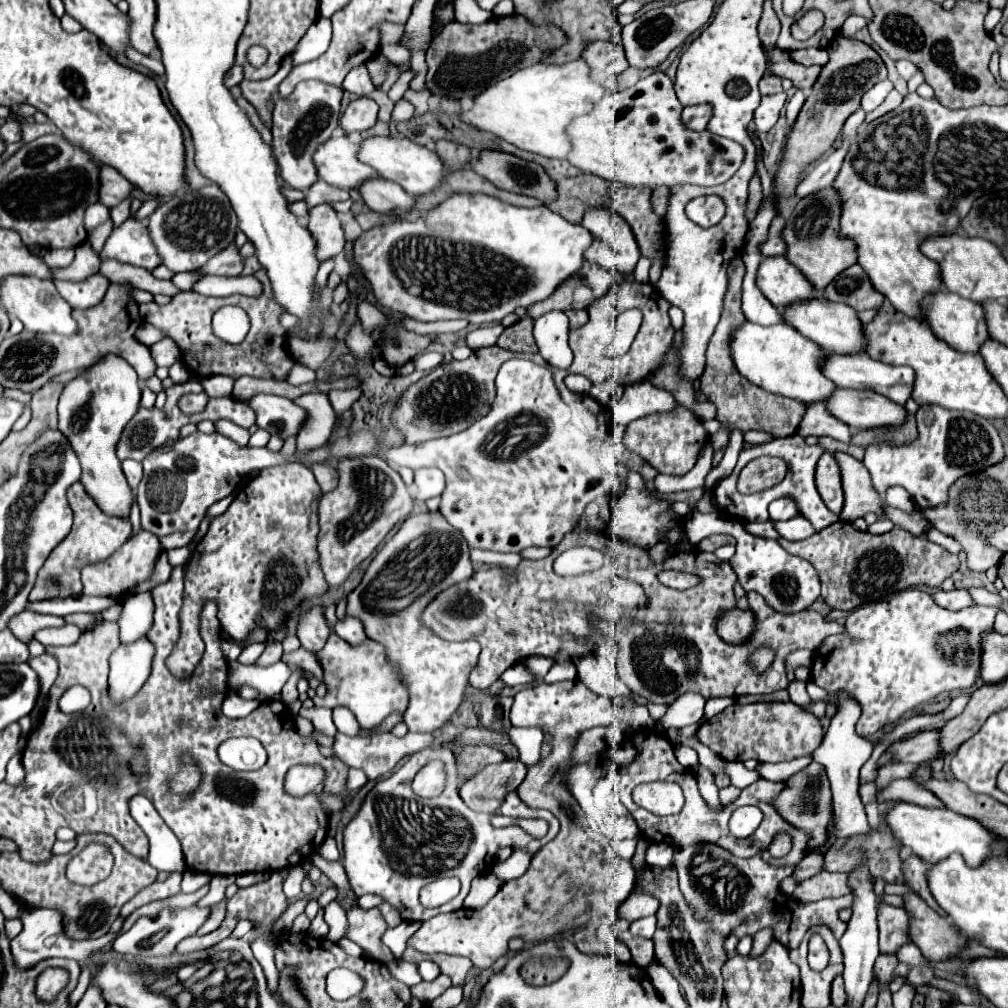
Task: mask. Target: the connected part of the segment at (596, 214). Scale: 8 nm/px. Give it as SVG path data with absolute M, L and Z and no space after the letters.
M592 208L586 212L584 220L582 220L582 226L586 230L592 232L594 236L594 242L592 246L586 250L586 258L590 262L596 262L608 270L616 270L620 274L632 274L638 260L640 260L640 250L638 250L638 244L634 240L634 234L630 230L630 226L624 222L624 218L620 218L620 214L616 214L614 210L608 210L608 208Z

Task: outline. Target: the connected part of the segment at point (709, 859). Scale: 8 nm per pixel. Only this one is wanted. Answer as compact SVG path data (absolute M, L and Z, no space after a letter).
M710 844L676 848L674 860L680 878L680 890L684 892L686 900L694 906L696 916L708 920L712 928L724 936L736 934L738 938L742 938L748 934L756 934L766 926L772 926L774 938L780 944L796 948L802 942L804 932L812 924L830 926L836 938L840 938L846 930L846 924L838 918L838 912L842 908L852 906L852 894L800 904L778 890L780 880L790 876L794 872L794 866L770 866L758 856L748 860L736 858L726 850Z

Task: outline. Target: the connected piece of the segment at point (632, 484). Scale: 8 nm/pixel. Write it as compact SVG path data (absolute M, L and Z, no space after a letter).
M630 470L626 476L626 492L624 494L616 494L614 504L612 504L612 518L610 518L610 526L608 532L612 534L612 538L618 540L628 540L636 546L644 546L644 548L652 548L658 542L658 530L664 528L672 528L674 524L680 522L678 516L668 514L670 504L656 500L652 494L646 492L644 488L644 480L638 472Z

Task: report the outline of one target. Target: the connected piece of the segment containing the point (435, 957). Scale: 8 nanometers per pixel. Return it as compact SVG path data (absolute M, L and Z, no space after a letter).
M424 954L424 960L432 960L440 966L442 974L450 976L454 986L464 986L466 976L470 972L468 958L462 956L448 956L448 954Z

